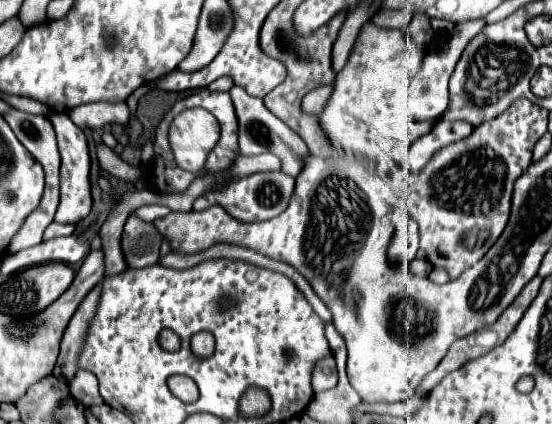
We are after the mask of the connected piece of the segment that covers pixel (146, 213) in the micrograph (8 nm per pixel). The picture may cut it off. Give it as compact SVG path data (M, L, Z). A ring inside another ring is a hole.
M151 204L151 206L141 206L141 210L135 212L139 218L143 220L149 220L149 222L155 222L159 218L165 218L169 214L169 208L167 206L157 206L157 204Z

